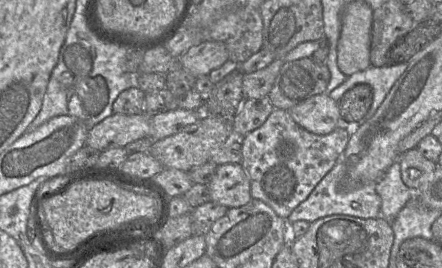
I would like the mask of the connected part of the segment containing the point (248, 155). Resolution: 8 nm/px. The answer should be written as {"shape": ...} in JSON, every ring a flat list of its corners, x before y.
{"shape":[[275,108,261,127,240,138,241,165,250,179,252,198,263,201,287,219,335,166,350,137,342,128,327,135,311,133,300,127,287,110]]}

